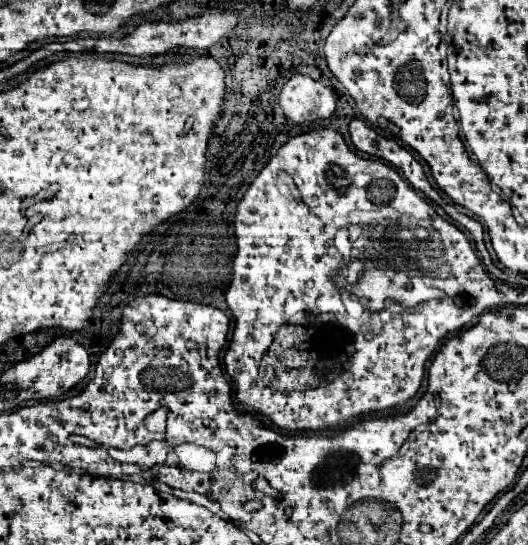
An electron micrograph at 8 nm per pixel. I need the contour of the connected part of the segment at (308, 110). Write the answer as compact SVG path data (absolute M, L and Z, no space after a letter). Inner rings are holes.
M294 74L282 88L280 106L284 116L296 124L330 118L336 110L336 94L310 76Z

